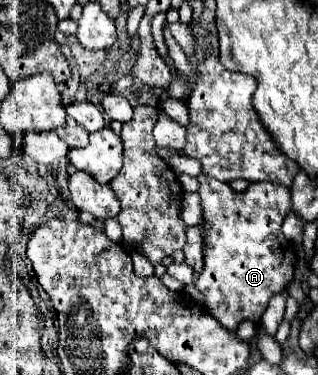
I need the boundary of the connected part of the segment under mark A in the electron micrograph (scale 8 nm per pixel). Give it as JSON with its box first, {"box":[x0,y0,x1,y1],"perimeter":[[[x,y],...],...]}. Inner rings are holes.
{"box":[195,174,297,332],"perimeter":[[[204,174],[199,175],[198,181],[201,208],[203,208],[203,232],[205,232],[203,238],[205,266],[195,280],[195,288],[203,296],[209,314],[215,320],[219,320],[219,324],[225,330],[235,332],[243,320],[259,324],[269,298],[283,292],[293,280],[293,268],[297,262],[295,248],[281,232],[281,222],[291,208],[291,194],[287,194],[285,186],[271,182],[249,184],[245,192],[235,192],[228,183],[219,182]]]}

